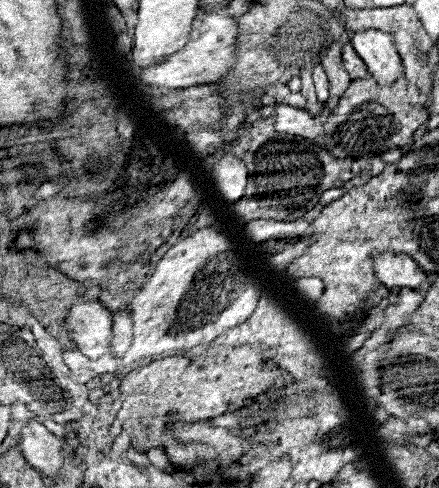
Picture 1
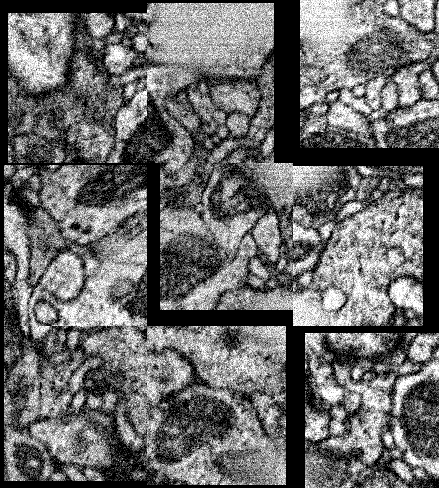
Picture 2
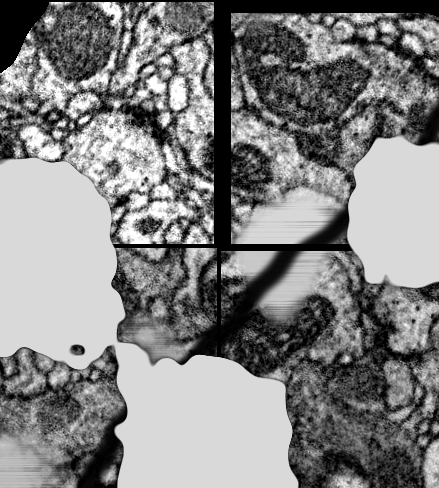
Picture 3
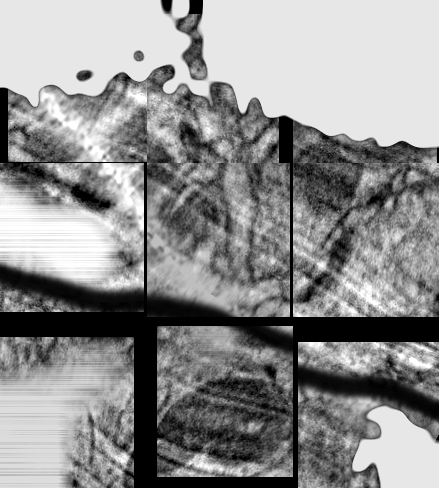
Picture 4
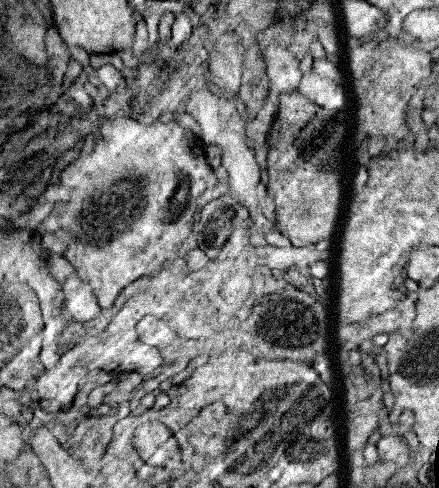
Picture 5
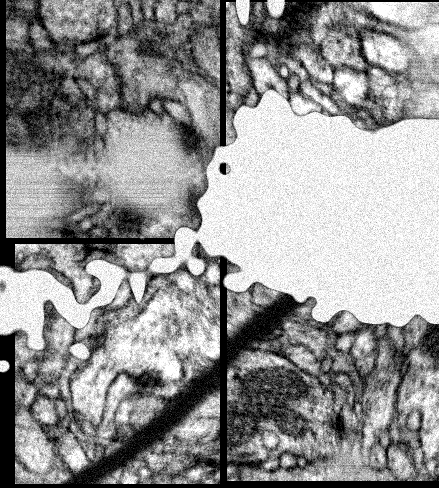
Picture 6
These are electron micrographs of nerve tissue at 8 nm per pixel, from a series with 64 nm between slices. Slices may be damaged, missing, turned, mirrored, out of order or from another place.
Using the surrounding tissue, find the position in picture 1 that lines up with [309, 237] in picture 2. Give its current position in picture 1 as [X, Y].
[285, 231]

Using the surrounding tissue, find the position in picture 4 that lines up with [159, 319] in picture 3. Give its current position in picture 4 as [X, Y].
[266, 165]

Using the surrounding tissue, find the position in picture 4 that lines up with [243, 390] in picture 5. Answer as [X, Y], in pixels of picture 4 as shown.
[191, 380]

